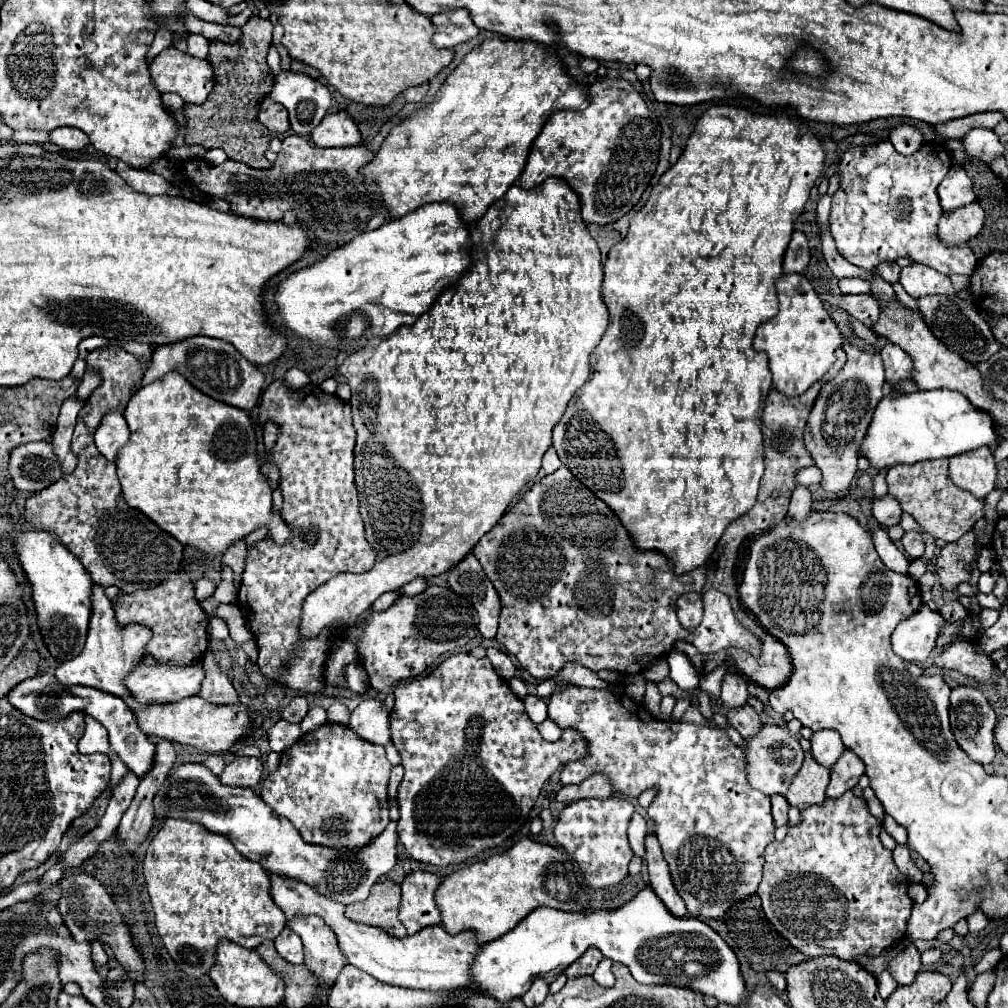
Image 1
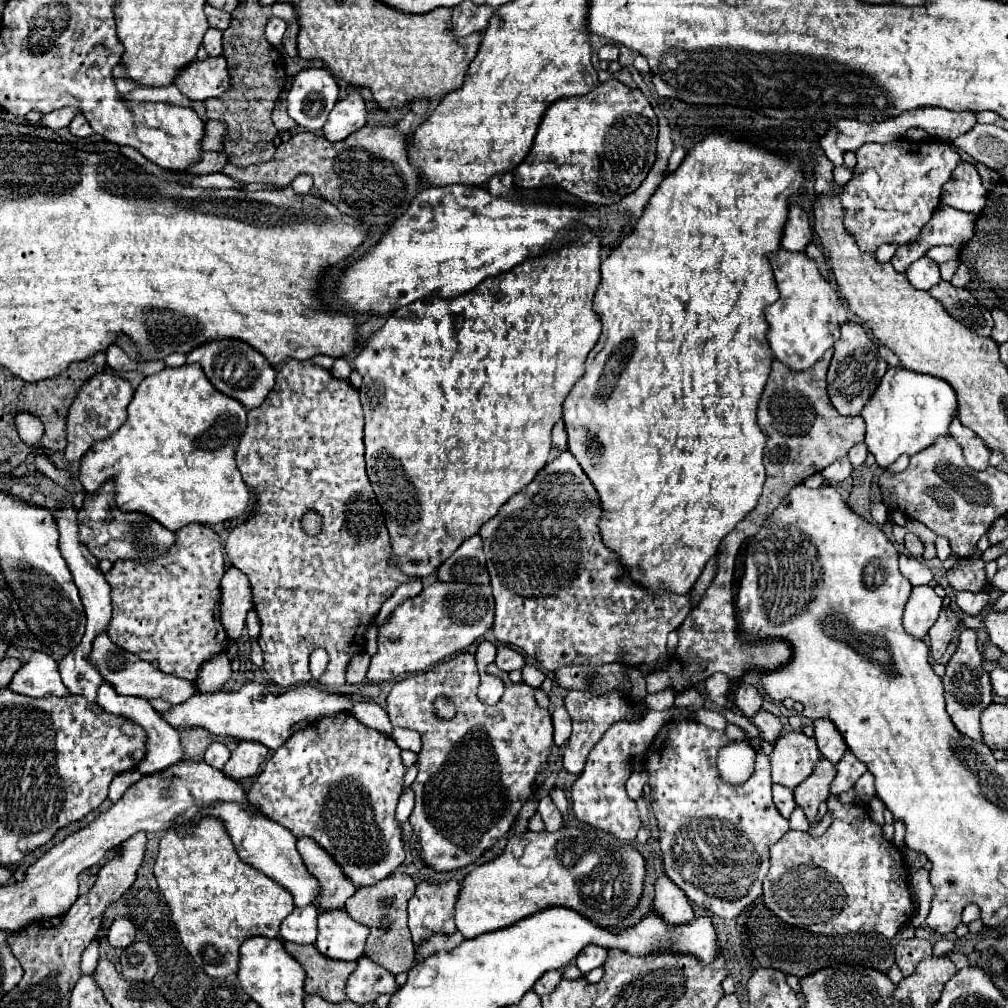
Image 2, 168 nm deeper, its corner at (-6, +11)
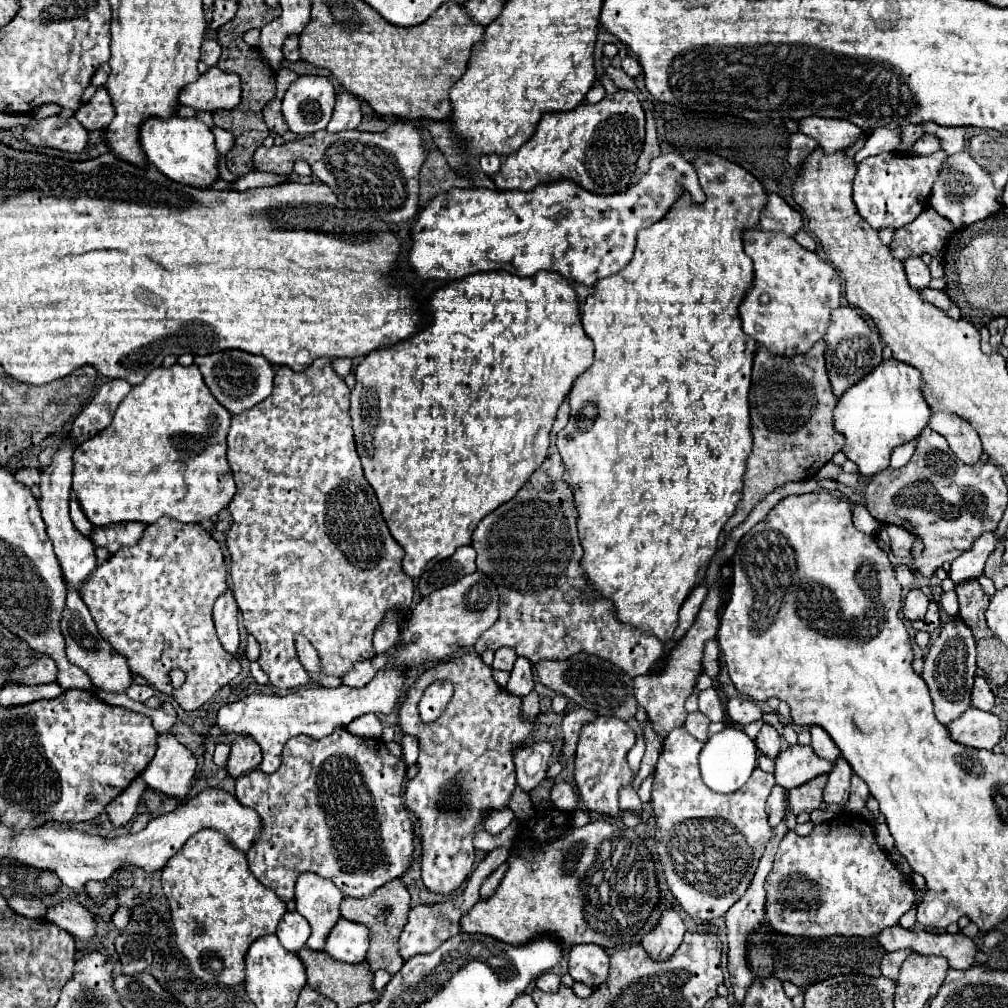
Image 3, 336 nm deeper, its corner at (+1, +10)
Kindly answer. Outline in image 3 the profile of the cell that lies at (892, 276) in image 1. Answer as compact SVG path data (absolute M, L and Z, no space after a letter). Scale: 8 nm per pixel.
M934 208L922 210L910 224L898 228L892 238L892 254L898 260L906 260L908 256L942 256L944 246L948 244L954 228L950 222L942 220Z

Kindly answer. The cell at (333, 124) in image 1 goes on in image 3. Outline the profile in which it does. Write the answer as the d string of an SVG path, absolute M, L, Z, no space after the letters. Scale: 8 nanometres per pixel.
M340 92L336 96L336 106L334 106L332 120L328 122L328 130L330 132L356 130L360 122L362 122L362 112L360 112L358 98L348 92Z

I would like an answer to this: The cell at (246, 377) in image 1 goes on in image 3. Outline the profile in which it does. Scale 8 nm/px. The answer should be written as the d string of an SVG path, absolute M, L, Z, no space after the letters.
M224 350L224 352L216 352L208 356L196 356L194 362L200 368L212 396L230 414L242 414L244 410L254 408L256 404L260 404L264 398L272 394L274 370L272 370L272 364L264 356L248 354L242 350Z

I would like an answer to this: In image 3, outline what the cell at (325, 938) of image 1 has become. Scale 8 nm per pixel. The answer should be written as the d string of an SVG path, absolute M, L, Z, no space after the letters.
M344 918L338 920L330 936L326 938L326 952L342 962L358 964L366 960L370 932L366 926L358 926L356 922L346 922Z

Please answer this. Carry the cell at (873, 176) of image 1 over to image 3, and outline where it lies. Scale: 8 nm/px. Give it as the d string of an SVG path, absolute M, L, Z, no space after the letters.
M942 150L928 156L920 154L898 156L886 152L862 160L858 164L858 172L854 178L854 202L860 216L874 230L882 230L884 226L892 226L896 230L910 224L910 220L914 220L914 216L918 216L928 206L928 196L934 178L938 178L938 170L944 160L946 154Z

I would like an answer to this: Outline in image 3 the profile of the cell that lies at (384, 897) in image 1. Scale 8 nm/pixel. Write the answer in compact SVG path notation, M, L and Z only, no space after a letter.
M398 878L394 882L388 882L386 886L378 888L374 894L366 898L344 898L340 904L342 918L350 922L360 922L370 930L370 950L366 962L370 964L372 972L386 970L390 974L396 974L402 968L402 958L398 954L398 938L408 922L408 910L410 910L410 894L404 886L404 882Z

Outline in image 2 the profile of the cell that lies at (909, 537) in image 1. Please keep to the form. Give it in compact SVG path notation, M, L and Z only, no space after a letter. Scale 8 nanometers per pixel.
M907 535L907 537L905 537L905 547L907 547L907 551L909 551L913 557L921 557L921 555L923 555L923 549L925 549L923 541L921 541L917 535Z

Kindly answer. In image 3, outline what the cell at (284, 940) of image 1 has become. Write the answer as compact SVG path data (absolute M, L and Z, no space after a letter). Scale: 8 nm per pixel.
M286 912L278 924L276 936L286 950L298 952L306 946L306 940L310 936L310 924L302 914Z

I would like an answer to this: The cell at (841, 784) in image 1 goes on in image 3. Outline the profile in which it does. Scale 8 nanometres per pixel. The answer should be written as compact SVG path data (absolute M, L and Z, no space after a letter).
M838 758L834 770L828 774L828 784L824 788L826 804L838 804L844 810L850 794L850 776L852 776L852 768L844 758Z

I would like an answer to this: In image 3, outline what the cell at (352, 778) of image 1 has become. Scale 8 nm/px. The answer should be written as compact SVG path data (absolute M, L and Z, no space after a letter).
M346 728L334 730L334 734L330 734L330 736L322 738L322 740L314 740L314 738L306 738L306 736L302 736L302 738L290 738L284 744L282 766L274 774L264 774L262 770L252 770L250 774L244 774L244 776L240 776L236 780L236 798L238 798L238 802L244 804L244 806L248 806L248 808L252 808L252 810L256 810L258 816L260 816L260 820L262 820L262 832L254 840L254 846L250 848L250 852L246 854L250 872L258 878L258 882L262 882L266 888L270 888L272 892L276 892L284 902L292 900L292 896L294 896L294 884L296 884L296 880L298 880L298 876L302 872L316 872L322 878L332 880L340 888L340 892L344 896L352 896L352 898L368 896L376 888L384 886L386 882L390 882L394 878L402 878L410 870L412 852L414 852L414 822L412 822L412 814L406 810L404 800L402 800L404 774L406 774L404 760L392 756L382 740L358 738L358 736L352 736Z

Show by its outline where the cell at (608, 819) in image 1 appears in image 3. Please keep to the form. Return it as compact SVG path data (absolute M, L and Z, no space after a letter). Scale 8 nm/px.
M598 716L586 726L582 726L578 748L576 748L576 786L580 792L580 798L588 810L602 812L608 816L620 816L618 808L618 792L624 786L630 786L636 778L636 774L630 770L626 762L626 754L636 744L634 730L622 722L620 718L608 718Z

